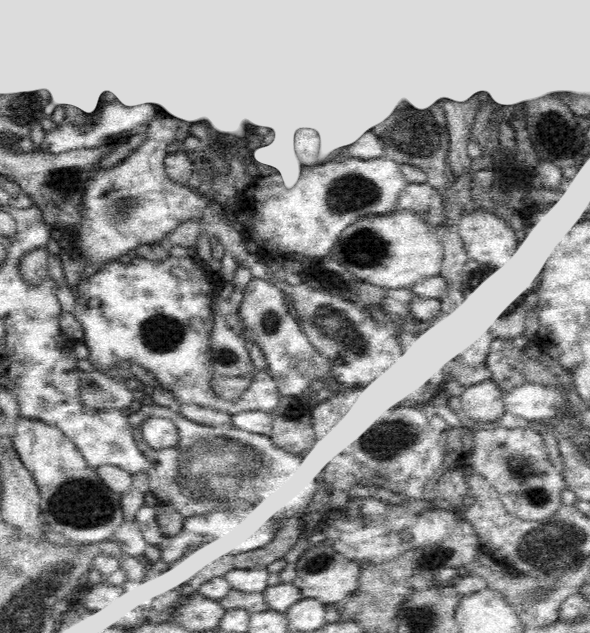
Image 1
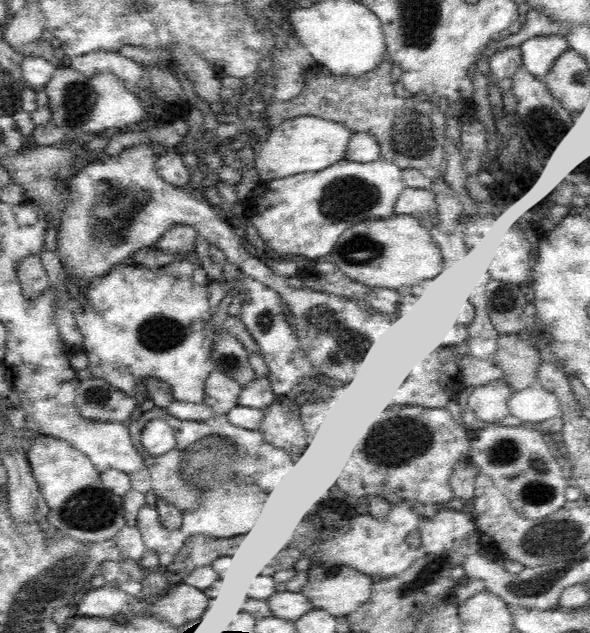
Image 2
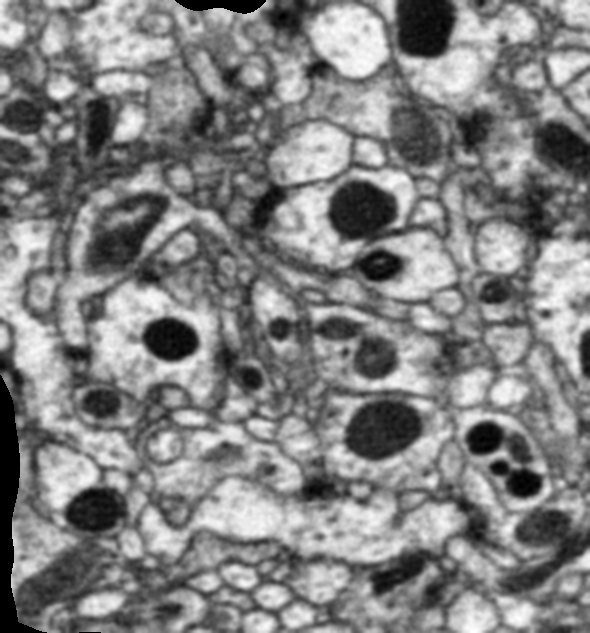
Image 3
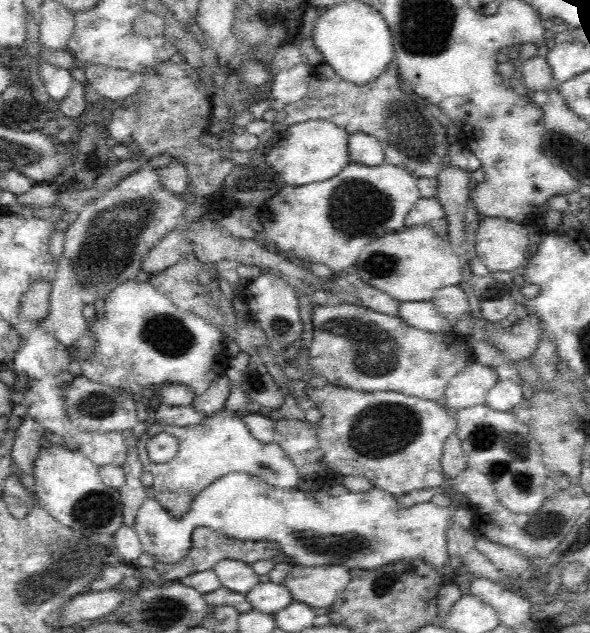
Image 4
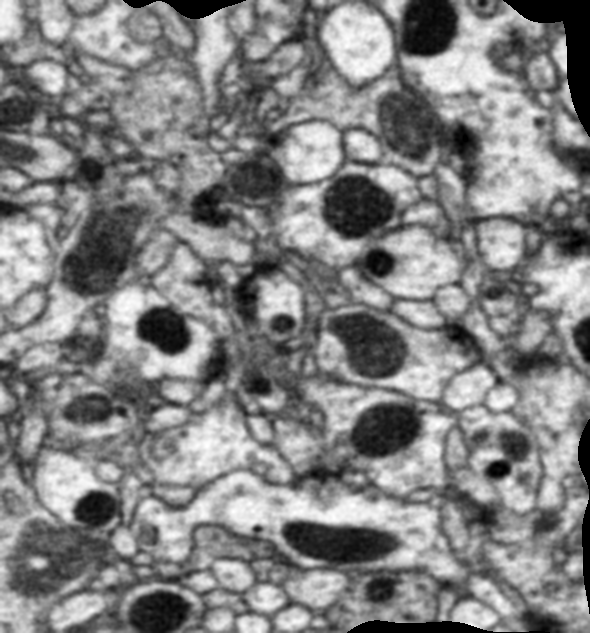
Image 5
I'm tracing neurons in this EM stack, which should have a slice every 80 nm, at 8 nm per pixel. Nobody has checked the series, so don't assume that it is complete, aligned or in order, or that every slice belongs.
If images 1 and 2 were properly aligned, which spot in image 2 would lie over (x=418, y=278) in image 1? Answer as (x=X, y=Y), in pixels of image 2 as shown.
(x=414, y=281)

